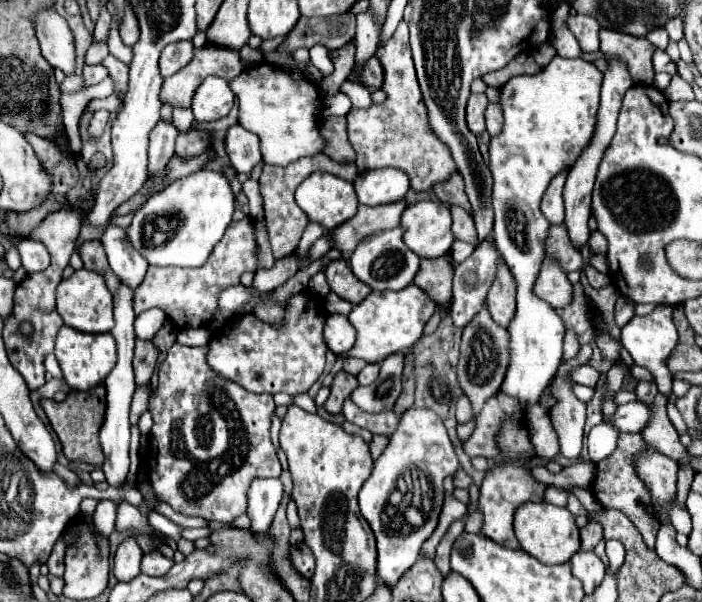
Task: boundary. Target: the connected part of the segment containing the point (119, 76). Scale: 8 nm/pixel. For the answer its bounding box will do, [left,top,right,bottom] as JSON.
[103,55,129,97]

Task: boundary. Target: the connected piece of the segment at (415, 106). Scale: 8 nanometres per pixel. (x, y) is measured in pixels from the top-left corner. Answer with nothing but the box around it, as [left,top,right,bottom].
[347,21,453,191]

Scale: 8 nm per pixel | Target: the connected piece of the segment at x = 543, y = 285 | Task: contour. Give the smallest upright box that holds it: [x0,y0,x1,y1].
[535,257,573,309]

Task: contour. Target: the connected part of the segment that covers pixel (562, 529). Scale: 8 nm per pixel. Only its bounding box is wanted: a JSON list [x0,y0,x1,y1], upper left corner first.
[515,503,579,565]

